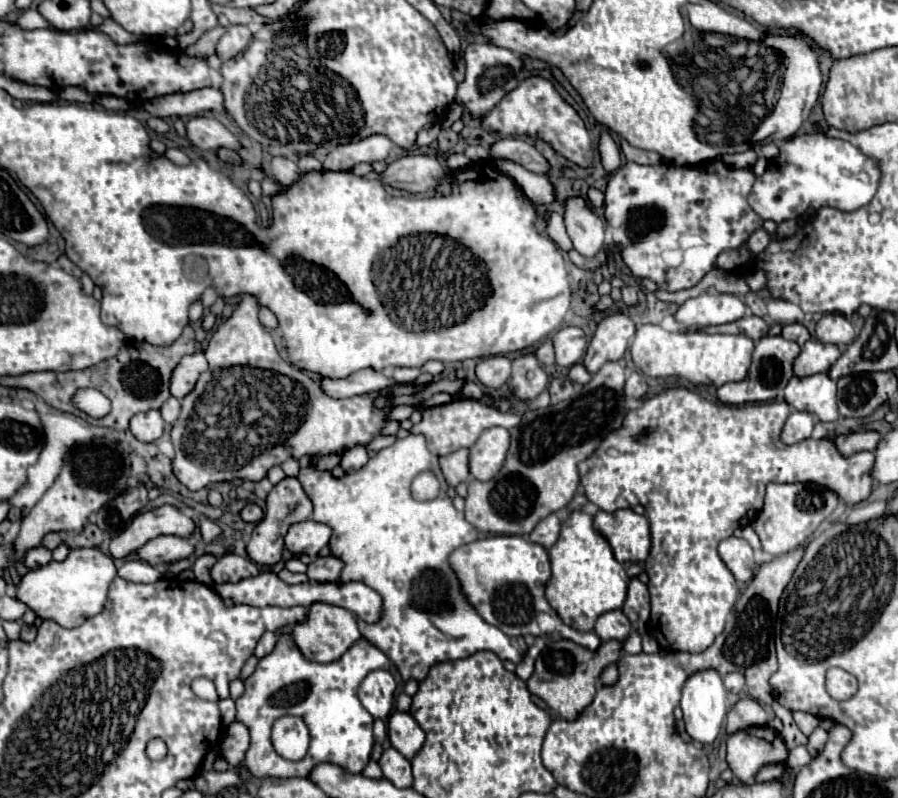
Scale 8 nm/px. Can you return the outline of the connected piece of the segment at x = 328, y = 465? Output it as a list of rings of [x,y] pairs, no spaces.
[[[331,453],[331,455],[327,455],[327,457],[317,457],[317,459],[313,459],[313,465],[315,465],[317,469],[331,471],[335,465],[339,465],[339,459],[341,459],[339,453]]]

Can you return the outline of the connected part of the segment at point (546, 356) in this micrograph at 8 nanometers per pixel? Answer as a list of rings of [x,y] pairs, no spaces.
[[[545,341],[543,345],[539,345],[539,349],[537,349],[537,353],[535,353],[537,357],[539,357],[539,363],[541,365],[553,365],[555,363],[555,351],[553,351],[553,343],[551,341]]]

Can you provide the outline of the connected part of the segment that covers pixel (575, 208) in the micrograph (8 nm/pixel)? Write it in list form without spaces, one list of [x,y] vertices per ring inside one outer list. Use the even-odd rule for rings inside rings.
[[[571,197],[565,205],[565,225],[575,251],[585,257],[595,257],[599,251],[603,251],[605,245],[601,219],[587,207],[585,199],[581,197]]]

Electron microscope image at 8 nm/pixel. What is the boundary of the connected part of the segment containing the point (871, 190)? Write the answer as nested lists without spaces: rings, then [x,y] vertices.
[[[805,133],[783,141],[779,149],[781,155],[769,161],[767,171],[757,177],[749,195],[751,209],[763,219],[781,223],[803,215],[809,207],[855,211],[867,205],[877,191],[881,177],[877,163],[849,141],[831,139],[825,133]]]

